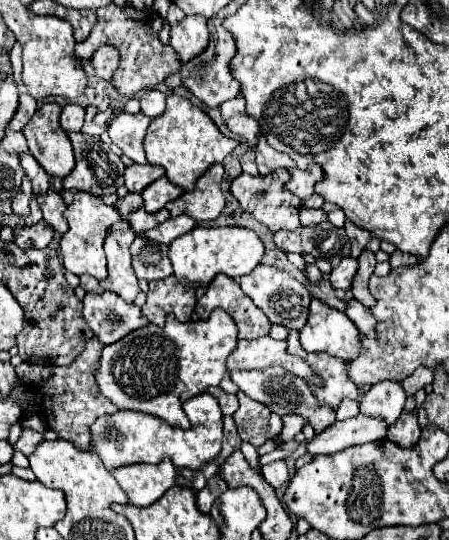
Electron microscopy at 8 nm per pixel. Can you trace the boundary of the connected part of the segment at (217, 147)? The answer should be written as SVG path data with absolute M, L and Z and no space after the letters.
M176 93L168 95L168 109L162 117L150 121L150 127L144 137L144 149L150 165L160 165L166 169L166 177L182 187L184 191L194 189L196 181L204 175L204 171L214 165L222 163L224 157L238 147L236 139L230 139L218 131L214 121L188 99L178 97Z

